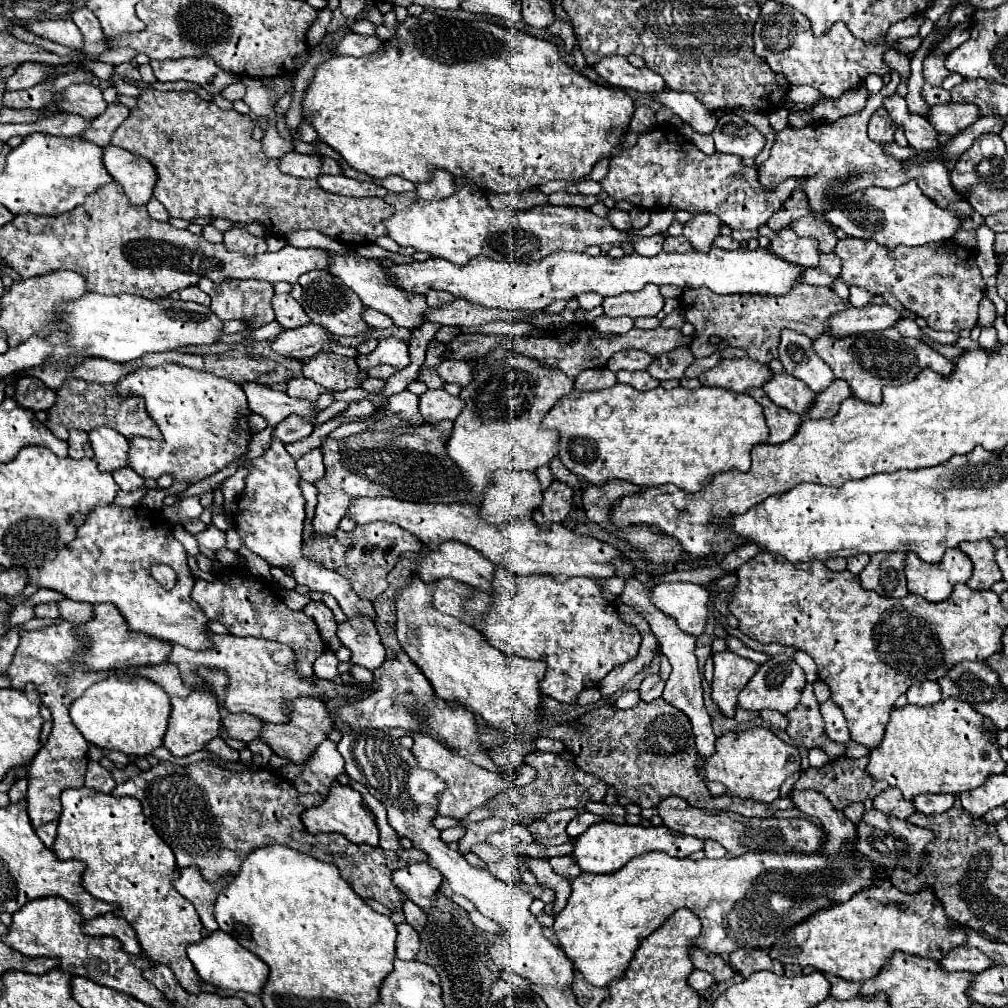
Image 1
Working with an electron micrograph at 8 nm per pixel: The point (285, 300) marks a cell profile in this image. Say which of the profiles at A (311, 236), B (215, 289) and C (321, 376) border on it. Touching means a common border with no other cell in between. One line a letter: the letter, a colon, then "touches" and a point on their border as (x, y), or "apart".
A: apart
B: touches (272, 307)
C: apart

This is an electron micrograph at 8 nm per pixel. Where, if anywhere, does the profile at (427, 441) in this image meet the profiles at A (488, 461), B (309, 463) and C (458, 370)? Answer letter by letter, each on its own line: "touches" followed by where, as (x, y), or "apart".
A: touches (456, 465)
B: touches (323, 465)
C: apart

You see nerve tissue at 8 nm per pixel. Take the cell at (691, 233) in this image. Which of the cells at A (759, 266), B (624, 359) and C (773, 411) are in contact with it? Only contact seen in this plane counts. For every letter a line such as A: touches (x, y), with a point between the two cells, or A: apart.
A: touches (703, 252)
B: apart
C: apart

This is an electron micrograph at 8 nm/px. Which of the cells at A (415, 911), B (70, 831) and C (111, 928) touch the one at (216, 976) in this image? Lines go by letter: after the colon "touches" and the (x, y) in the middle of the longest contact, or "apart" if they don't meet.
A: apart
B: touches (191, 961)
C: apart

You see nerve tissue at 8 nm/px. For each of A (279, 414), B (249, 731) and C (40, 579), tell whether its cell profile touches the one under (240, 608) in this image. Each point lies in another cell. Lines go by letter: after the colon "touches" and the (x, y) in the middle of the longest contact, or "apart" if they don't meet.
A: apart
B: apart
C: touches (197, 602)

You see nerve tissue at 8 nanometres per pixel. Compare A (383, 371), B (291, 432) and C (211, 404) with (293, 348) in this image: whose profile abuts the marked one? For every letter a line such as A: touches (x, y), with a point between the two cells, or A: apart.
A: apart
B: apart
C: apart

